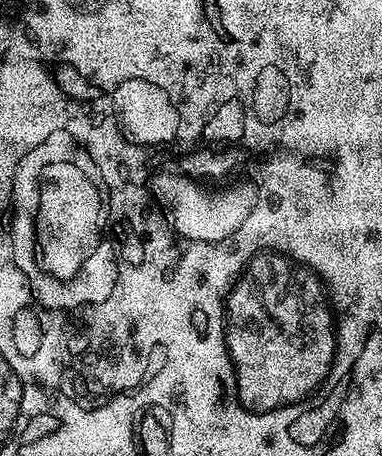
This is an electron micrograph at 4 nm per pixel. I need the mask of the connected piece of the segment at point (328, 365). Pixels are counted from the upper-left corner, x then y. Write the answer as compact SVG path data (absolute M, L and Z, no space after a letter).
M267 233L259 237L259 245L243 257L243 265L231 273L231 286L238 286L244 281L247 289L243 289L239 294L234 294L235 301L229 300L228 293L219 293L219 333L229 333L234 329L243 329L235 337L239 345L235 345L229 337L219 337L219 341L227 341L223 344L223 353L227 353L227 365L231 365L231 397L235 397L235 405L239 405L239 413L247 413L247 417L271 417L271 413L283 413L283 409L299 409L299 405L311 405L315 397L323 397L327 393L327 385L331 385L331 377L335 377L335 365L339 365L339 333L343 333L343 317L351 317L351 309L339 309L339 301L335 301L335 289L331 289L331 281L323 277L323 269L315 269L307 257L295 257L291 249L279 249L279 245L267 245Z

